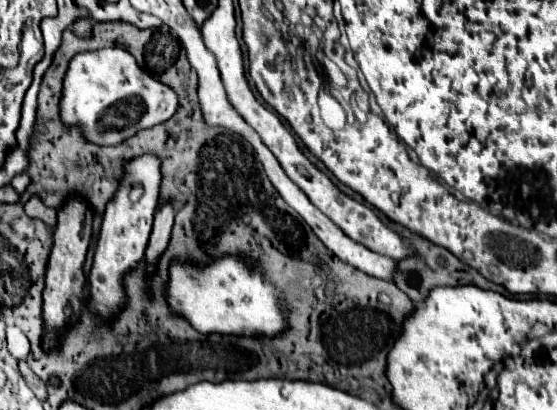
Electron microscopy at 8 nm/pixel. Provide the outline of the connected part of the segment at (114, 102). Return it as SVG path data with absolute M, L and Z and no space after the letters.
M106 47L98 51L78 53L68 67L64 77L64 91L60 101L60 115L66 125L78 125L84 131L84 137L98 145L118 145L126 137L134 135L138 129L154 127L158 123L168 121L178 109L178 95L172 87L156 81L142 67L138 67L134 55L130 55L122 47Z

